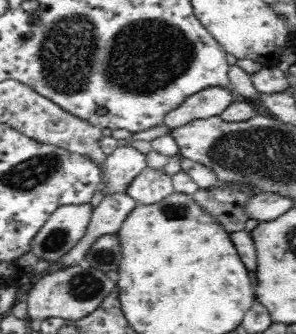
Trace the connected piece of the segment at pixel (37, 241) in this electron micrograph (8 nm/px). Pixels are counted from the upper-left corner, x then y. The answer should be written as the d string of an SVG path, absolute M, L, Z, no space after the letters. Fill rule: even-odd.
M68 205L52 212L28 242L28 252L38 261L56 263L84 237L92 209Z

